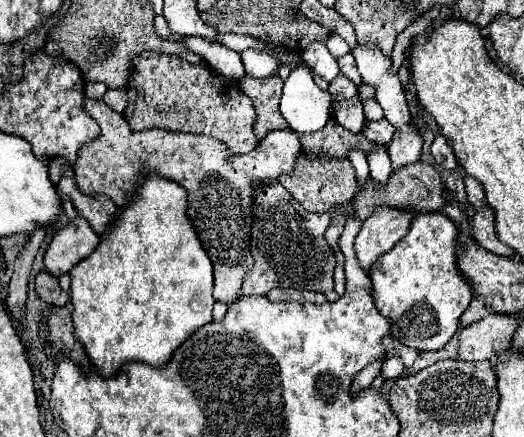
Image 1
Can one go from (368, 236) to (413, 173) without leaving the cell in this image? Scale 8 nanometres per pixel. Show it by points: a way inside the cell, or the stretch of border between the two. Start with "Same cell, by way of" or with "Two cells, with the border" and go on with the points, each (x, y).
Two cells, with the border (363, 221), (366, 220), (366, 218), (369, 218), (374, 213), (375, 209), (381, 207), (399, 208), (400, 210), (405, 211), (409, 210), (414, 214)

